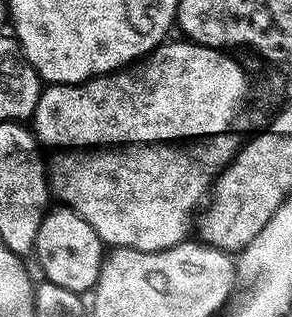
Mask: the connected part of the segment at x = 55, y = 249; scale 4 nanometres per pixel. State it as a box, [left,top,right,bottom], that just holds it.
[33,206,104,294]

